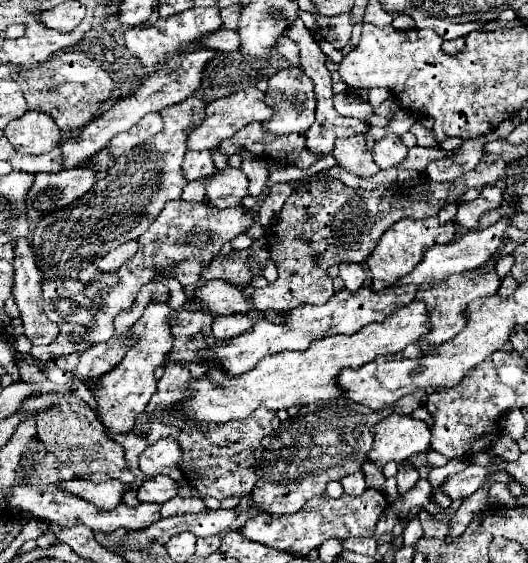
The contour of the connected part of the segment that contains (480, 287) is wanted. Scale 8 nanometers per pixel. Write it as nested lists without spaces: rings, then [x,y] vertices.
[[[467,271],[465,275],[449,277],[447,281],[443,281],[443,285],[435,285],[433,289],[419,289],[417,299],[425,301],[427,311],[429,311],[429,319],[431,319],[431,331],[427,335],[423,335],[421,339],[429,345],[439,345],[443,341],[453,339],[459,333],[459,329],[463,329],[463,325],[467,325],[467,315],[465,315],[467,305],[473,299],[495,295],[499,285],[501,285],[501,281],[495,275],[495,271],[489,271],[489,273],[471,273],[471,271]]]

